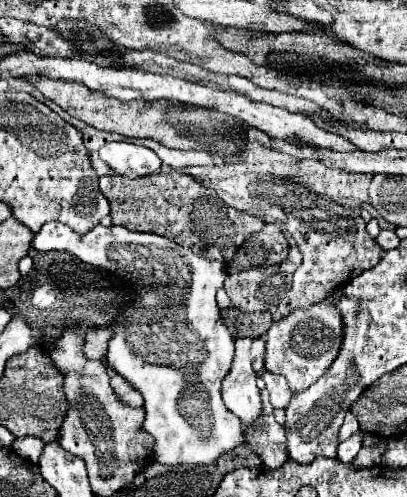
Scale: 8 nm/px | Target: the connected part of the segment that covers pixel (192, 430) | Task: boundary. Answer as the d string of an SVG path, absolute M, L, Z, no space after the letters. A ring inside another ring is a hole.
M49 221L33 237L33 249L37 251L69 251L83 263L99 265L127 281L139 281L133 285L131 303L121 309L121 315L111 325L113 339L109 341L107 365L123 375L133 387L137 387L145 399L145 429L155 437L153 461L163 465L205 465L217 461L219 455L241 445L243 433L235 415L223 405L221 381L231 367L235 355L235 339L221 321L216 293L223 287L227 269L219 261L205 259L167 237L155 233L137 233L119 225L97 225L85 235L75 235L73 229L59 221Z

